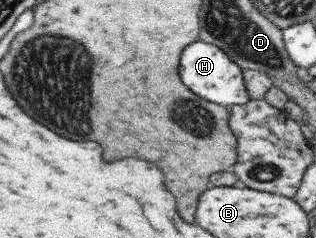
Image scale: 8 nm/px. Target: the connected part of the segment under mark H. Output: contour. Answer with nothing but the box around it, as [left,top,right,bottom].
[181,42,253,107]

